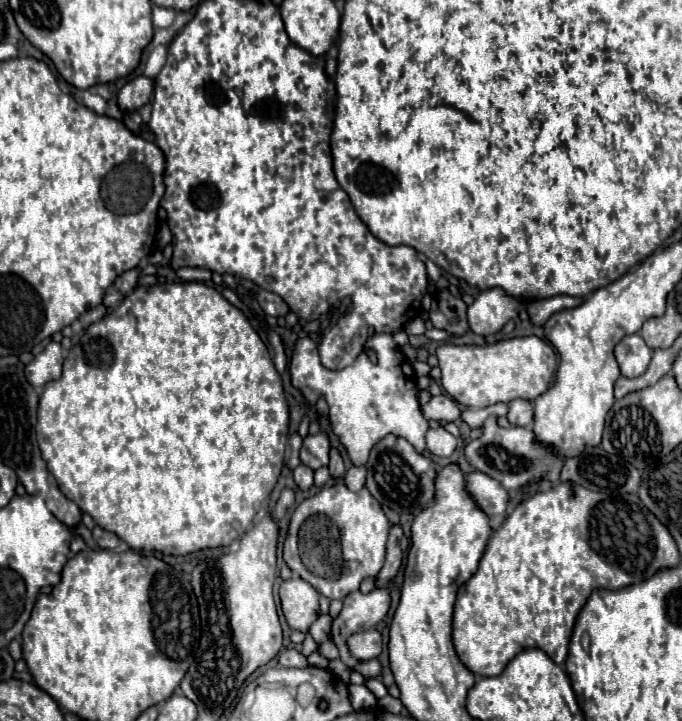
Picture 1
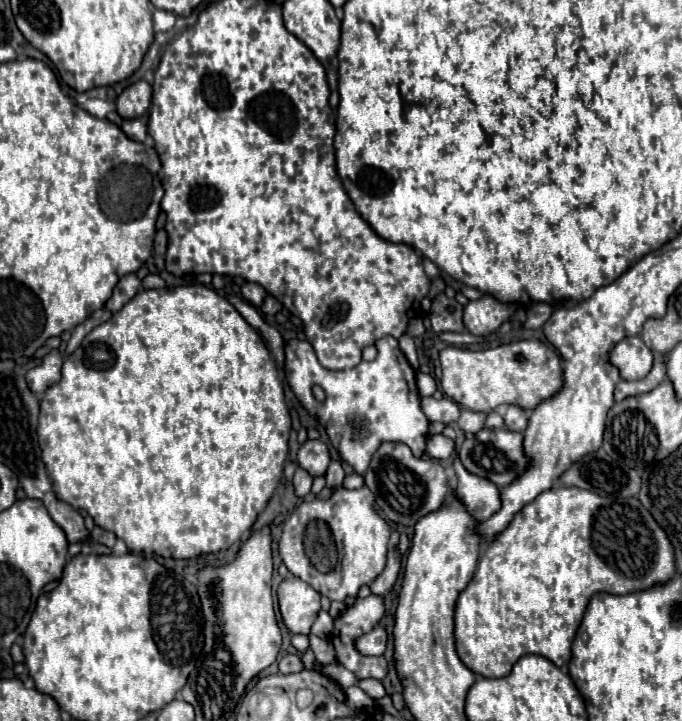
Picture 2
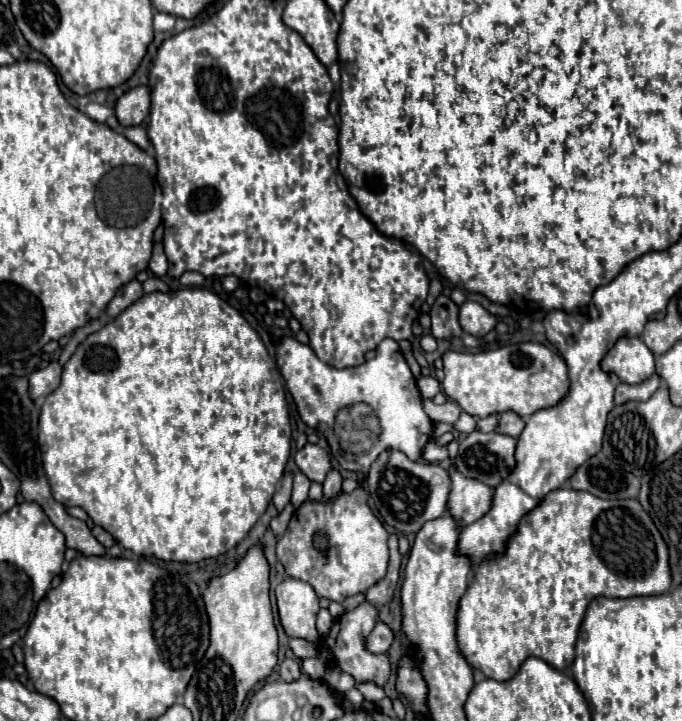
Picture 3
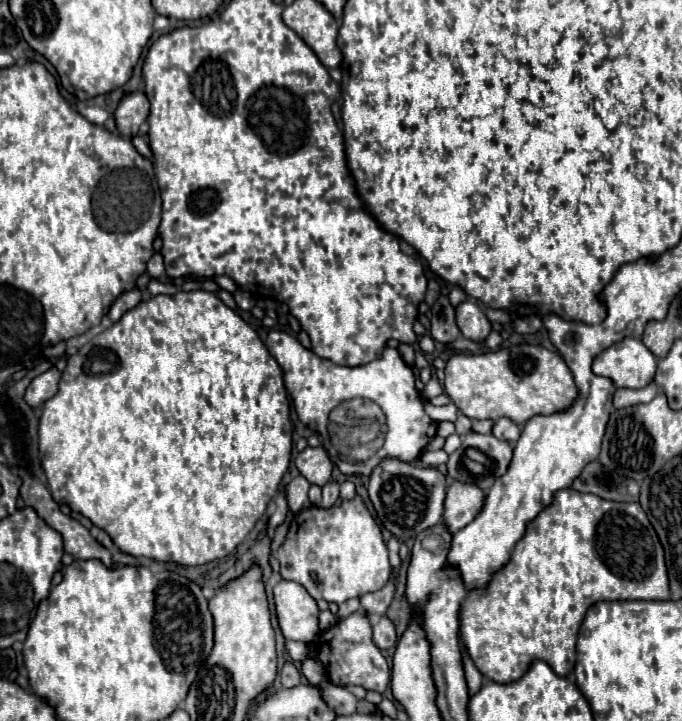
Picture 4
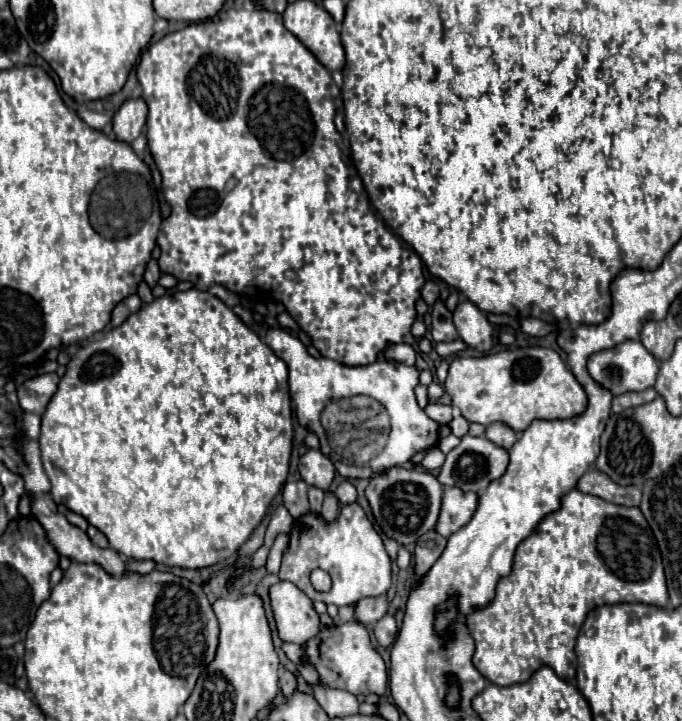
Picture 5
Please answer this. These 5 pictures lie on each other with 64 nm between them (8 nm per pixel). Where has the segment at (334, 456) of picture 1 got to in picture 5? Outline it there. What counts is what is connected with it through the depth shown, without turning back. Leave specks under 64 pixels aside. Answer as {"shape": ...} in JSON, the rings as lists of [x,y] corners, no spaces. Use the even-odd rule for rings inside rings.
{"shape":[[[324,492],[324,504],[322,504],[322,518],[326,522],[334,522],[336,516],[338,516],[338,498],[334,492]]]}

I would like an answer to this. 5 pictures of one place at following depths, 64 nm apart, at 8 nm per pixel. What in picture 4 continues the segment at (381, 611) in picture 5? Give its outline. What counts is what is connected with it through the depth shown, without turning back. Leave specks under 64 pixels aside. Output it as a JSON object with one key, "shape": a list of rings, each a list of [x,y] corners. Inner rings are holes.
{"shape":[[[388,580],[388,584],[376,592],[368,592],[360,598],[362,602],[362,608],[372,614],[372,616],[382,616],[388,608],[388,604],[392,602],[392,596],[394,596],[394,580]]]}

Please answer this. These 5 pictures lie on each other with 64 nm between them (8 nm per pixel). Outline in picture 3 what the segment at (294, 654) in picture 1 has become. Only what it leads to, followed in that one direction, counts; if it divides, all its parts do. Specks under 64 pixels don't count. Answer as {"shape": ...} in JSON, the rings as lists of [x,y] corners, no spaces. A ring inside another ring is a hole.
{"shape":[[[286,658],[282,664],[280,664],[280,678],[282,680],[286,680],[286,682],[292,682],[292,680],[296,680],[296,678],[300,678],[300,664],[298,664],[298,660],[294,660],[294,658]]]}

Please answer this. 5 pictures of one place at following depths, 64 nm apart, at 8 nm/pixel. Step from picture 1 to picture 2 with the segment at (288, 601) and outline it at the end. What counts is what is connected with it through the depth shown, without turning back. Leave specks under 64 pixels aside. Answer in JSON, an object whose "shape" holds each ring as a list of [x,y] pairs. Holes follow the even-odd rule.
{"shape":[[[296,576],[278,586],[278,604],[284,624],[292,634],[310,634],[310,626],[320,612],[320,594]]]}

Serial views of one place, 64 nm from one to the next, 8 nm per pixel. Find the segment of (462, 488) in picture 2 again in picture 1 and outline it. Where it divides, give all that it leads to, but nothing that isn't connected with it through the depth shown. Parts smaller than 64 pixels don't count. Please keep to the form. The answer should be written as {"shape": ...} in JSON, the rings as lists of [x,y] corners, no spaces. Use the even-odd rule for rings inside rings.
{"shape":[[[468,472],[466,488],[488,516],[504,516],[508,512],[510,494],[498,480],[492,480],[492,476],[484,476],[482,472]]]}

